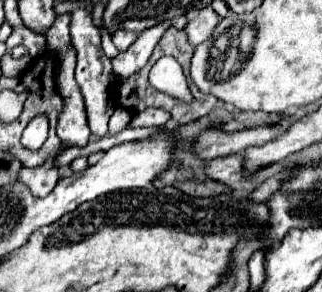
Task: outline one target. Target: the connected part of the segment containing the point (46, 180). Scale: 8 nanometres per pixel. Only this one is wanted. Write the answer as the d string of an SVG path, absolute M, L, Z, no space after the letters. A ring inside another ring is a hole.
M46 160L38 168L21 168L19 181L28 186L32 196L48 196L58 182L58 170L54 168L54 160Z

